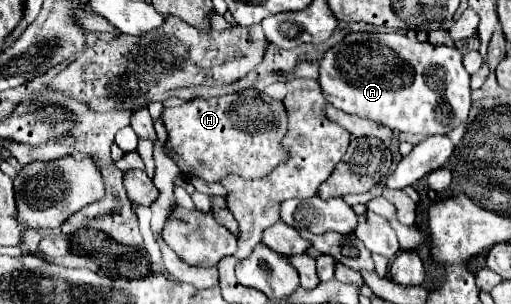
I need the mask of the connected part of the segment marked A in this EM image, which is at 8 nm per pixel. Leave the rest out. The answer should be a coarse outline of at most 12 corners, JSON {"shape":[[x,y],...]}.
{"shape":[[399,32],[347,34],[319,84],[395,132],[467,120],[461,52]]}

